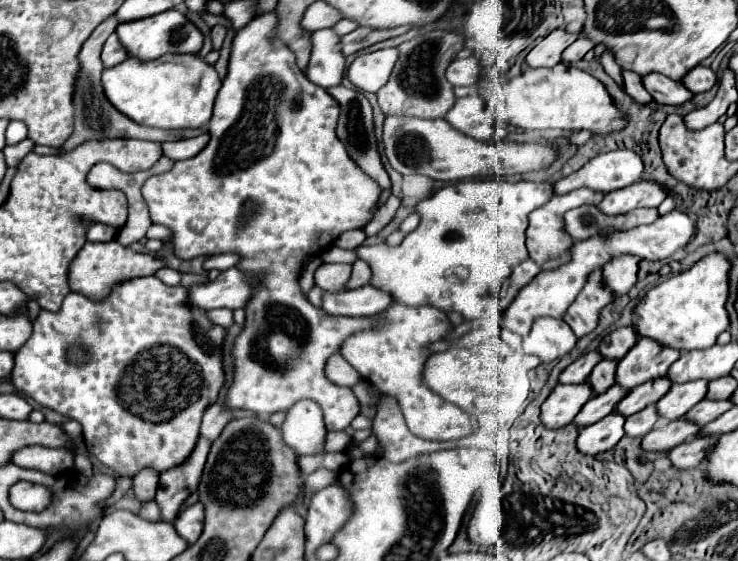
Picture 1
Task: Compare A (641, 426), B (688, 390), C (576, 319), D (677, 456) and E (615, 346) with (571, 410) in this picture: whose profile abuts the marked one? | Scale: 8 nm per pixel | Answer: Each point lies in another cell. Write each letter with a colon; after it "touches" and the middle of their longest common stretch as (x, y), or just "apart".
A: apart
B: apart
C: apart
D: apart
E: apart

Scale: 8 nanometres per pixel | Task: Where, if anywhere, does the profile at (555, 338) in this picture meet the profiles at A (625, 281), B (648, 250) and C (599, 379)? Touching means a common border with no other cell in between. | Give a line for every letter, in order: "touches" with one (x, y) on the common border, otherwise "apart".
A: apart
B: touches (544, 316)
C: apart

